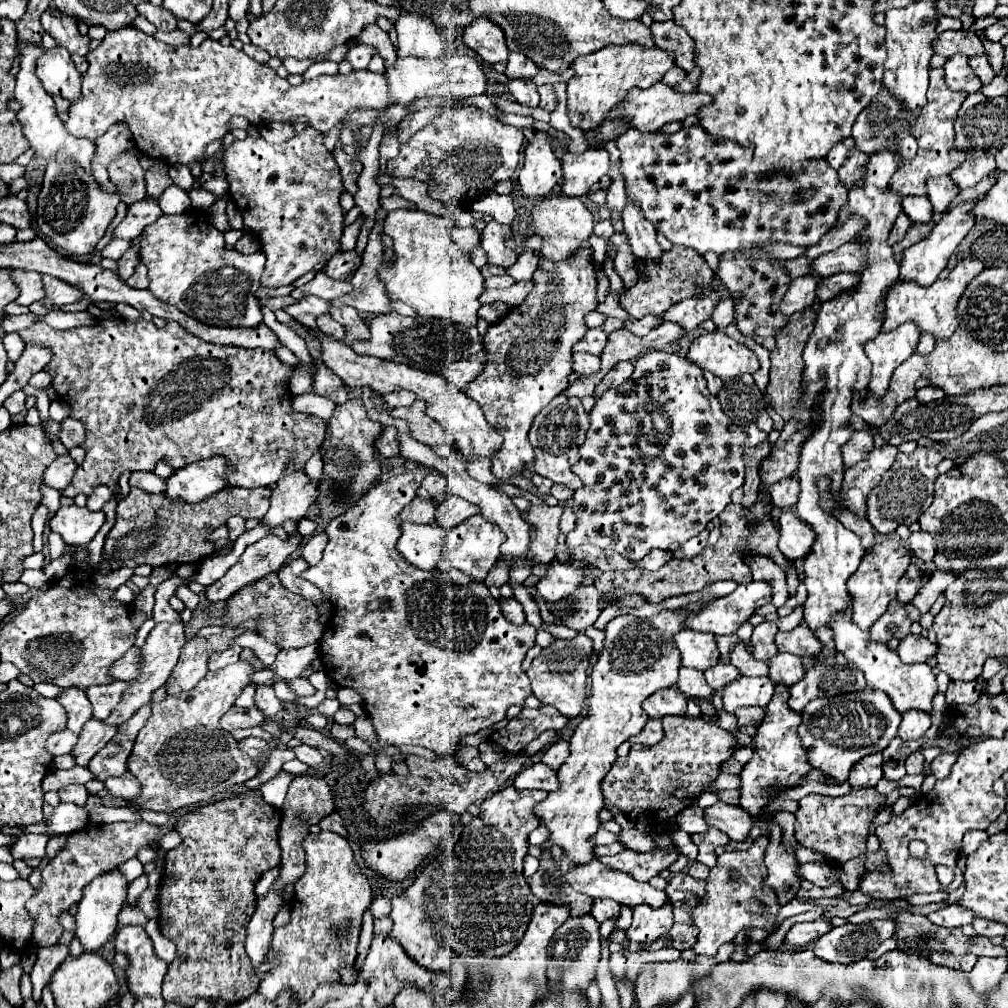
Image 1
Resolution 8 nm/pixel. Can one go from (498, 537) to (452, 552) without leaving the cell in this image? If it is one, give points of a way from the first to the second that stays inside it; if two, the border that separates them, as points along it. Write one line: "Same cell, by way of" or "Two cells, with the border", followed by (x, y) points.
Same cell, by way of (476, 545)

